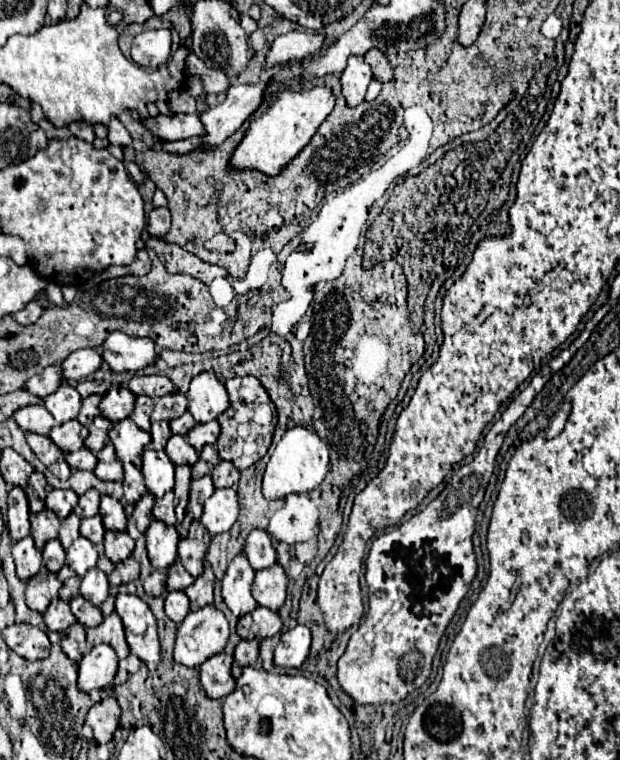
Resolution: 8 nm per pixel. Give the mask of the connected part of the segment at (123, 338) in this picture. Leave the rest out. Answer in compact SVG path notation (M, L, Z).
M121 331L111 333L103 343L101 351L103 361L113 371L139 371L147 365L153 365L157 359L153 339L129 337Z

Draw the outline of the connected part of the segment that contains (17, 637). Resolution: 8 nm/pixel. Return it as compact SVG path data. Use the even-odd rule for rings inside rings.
M29 623L9 625L3 631L3 639L9 645L9 649L13 649L17 655L21 655L27 661L45 659L51 649L47 633L43 633L41 629L29 625Z

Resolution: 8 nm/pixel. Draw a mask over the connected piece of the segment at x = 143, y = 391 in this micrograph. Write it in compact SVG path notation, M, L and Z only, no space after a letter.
M135 375L127 387L137 397L163 397L173 391L173 383L165 375Z

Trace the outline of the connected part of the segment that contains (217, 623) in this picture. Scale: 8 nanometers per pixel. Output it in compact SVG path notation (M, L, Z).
M207 605L195 613L189 613L177 627L173 657L185 667L199 667L209 657L223 653L229 639L229 625L225 615Z

